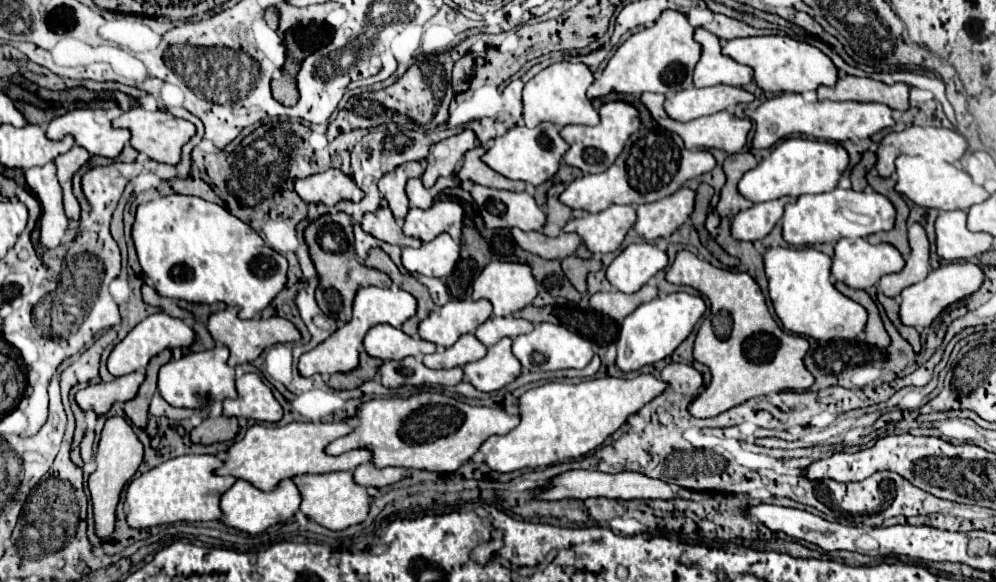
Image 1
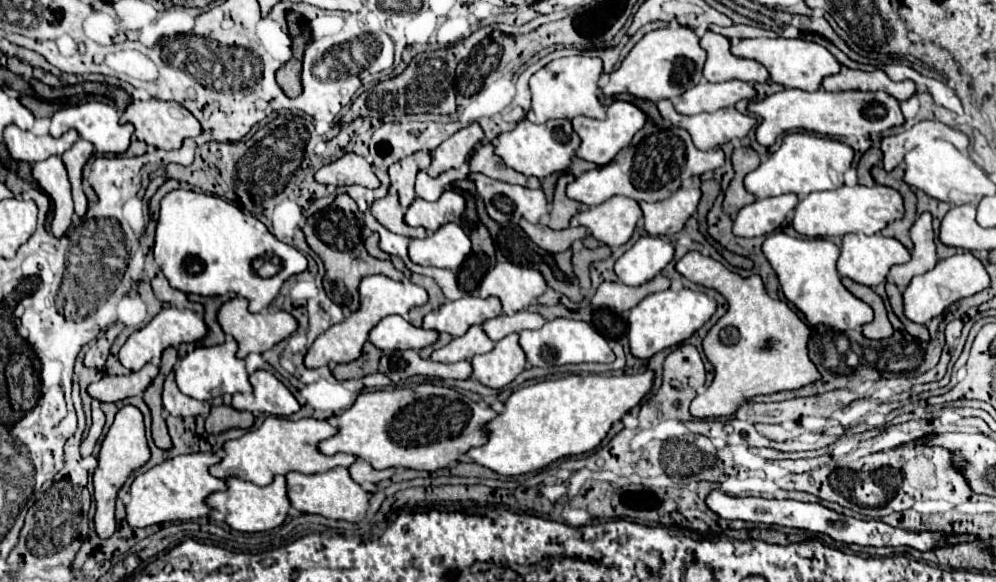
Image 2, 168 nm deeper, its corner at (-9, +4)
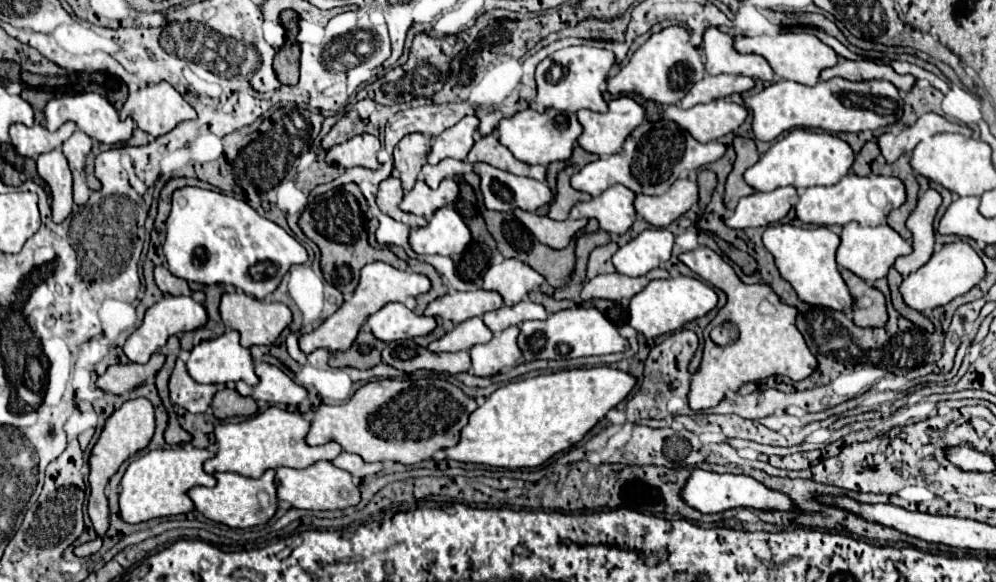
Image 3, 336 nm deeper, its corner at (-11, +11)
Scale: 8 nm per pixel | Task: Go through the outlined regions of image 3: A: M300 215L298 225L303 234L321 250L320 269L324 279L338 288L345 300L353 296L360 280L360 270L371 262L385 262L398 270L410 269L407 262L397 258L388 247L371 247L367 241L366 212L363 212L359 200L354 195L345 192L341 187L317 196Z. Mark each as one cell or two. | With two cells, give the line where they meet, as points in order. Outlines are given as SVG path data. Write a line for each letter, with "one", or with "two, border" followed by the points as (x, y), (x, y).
A: one

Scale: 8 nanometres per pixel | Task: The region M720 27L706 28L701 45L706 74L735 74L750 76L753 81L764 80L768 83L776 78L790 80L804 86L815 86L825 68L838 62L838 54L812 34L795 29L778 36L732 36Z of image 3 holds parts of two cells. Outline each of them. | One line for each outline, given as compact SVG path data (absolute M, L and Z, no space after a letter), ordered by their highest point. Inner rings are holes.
M720 27L706 28L701 45L706 74L735 74L750 76L753 81L776 80L769 62L759 54L743 54L734 47L731 32Z
M795 29L778 36L735 36L734 47L743 54L759 54L769 62L775 78L790 80L804 86L815 86L820 82L820 75L825 68L831 68L838 62L838 54L812 34Z

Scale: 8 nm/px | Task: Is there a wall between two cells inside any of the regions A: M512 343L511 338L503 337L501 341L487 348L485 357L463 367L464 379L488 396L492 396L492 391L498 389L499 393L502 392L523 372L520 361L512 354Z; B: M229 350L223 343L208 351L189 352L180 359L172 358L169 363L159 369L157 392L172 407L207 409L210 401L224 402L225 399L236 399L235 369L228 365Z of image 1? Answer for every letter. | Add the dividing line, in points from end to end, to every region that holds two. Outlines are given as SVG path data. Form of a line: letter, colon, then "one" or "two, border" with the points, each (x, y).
A: one
B: one

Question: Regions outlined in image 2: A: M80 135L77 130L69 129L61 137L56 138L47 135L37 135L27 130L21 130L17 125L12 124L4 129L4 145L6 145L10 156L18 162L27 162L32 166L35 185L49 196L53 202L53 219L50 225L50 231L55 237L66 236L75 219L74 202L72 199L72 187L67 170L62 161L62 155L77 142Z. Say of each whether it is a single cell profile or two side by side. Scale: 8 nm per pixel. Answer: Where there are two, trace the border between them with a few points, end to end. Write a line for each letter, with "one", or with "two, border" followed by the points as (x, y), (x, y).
A: two, border (61, 156), (49, 156), (32, 166)

